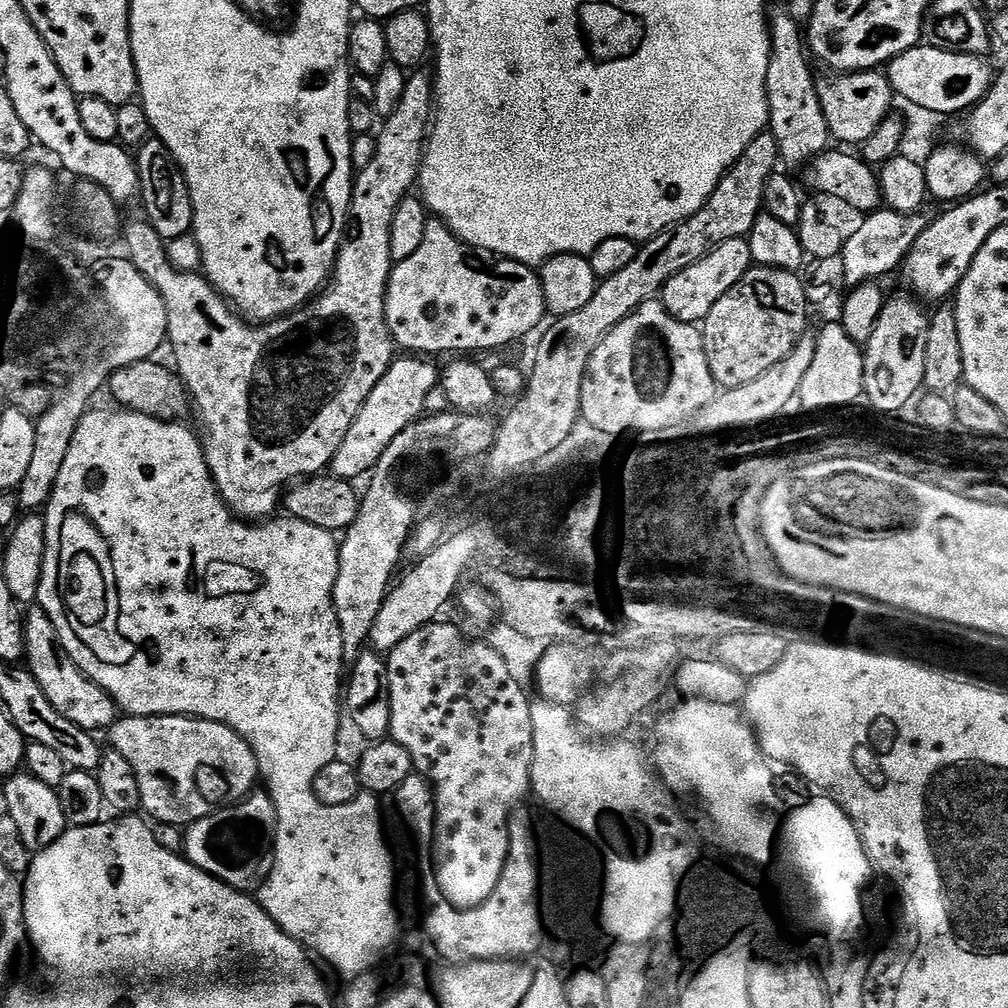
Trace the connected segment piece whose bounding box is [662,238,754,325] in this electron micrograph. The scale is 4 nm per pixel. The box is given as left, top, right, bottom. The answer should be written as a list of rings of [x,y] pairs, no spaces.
[[[730,238],[730,242],[722,242],[722,246],[710,250],[710,254],[686,266],[686,270],[678,270],[678,274],[665,282],[662,289],[663,306],[670,315],[678,318],[678,322],[699,325],[710,314],[710,310],[714,310],[714,305],[724,295],[730,294],[738,282],[742,282],[742,278],[753,266],[747,239]]]

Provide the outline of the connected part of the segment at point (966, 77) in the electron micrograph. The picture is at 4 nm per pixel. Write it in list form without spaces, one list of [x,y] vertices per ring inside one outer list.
[[[924,42],[906,50],[900,56],[889,60],[886,75],[892,84],[893,93],[902,101],[914,106],[924,106],[937,111],[945,118],[952,118],[955,112],[967,113],[976,107],[979,100],[992,88],[994,68],[982,56],[971,56],[965,52],[950,52],[946,48],[933,48]]]

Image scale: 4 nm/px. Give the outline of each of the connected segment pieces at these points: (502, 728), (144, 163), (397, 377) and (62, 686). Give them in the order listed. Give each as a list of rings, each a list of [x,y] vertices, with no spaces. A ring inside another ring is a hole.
[[[433,622],[425,625],[424,628],[414,630],[409,637],[399,642],[391,652],[387,653],[388,673],[390,674],[390,726],[392,727],[391,739],[397,740],[406,750],[412,759],[413,769],[419,775],[427,778],[434,793],[436,805],[435,841],[432,846],[431,855],[434,857],[435,873],[439,895],[445,901],[453,904],[456,908],[476,908],[479,904],[490,900],[495,887],[503,878],[504,864],[508,861],[509,853],[509,823],[507,818],[509,807],[512,804],[523,801],[524,791],[528,792],[532,783],[532,761],[533,746],[532,739],[534,732],[531,730],[531,706],[533,701],[528,698],[525,685],[514,680],[513,675],[506,668],[506,662],[498,650],[491,647],[483,639],[471,640],[464,636],[460,628],[452,624],[440,624]]]
[[[150,138],[145,144],[140,145],[135,153],[134,159],[138,170],[140,171],[140,194],[139,199],[144,200],[144,208],[148,223],[154,226],[154,230],[164,239],[165,242],[186,236],[192,232],[192,199],[190,198],[190,190],[186,186],[186,178],[184,171],[178,166],[178,162],[174,158],[174,154],[170,154],[170,150],[158,138]]]
[[[412,354],[403,358],[405,360],[393,359],[378,386],[374,386],[370,398],[366,398],[358,418],[354,418],[346,438],[342,438],[342,446],[338,446],[338,454],[334,454],[330,465],[331,475],[357,478],[363,472],[371,473],[390,442],[425,415],[426,398],[438,388],[438,368],[428,358],[417,358]]]
[[[32,606],[24,612],[24,655],[26,667],[32,677],[42,686],[42,694],[50,698],[50,706],[62,714],[62,718],[70,718],[74,726],[82,726],[82,730],[93,734],[111,729],[118,719],[118,709],[114,698],[102,686],[98,686],[82,671],[66,654],[60,645],[58,630],[54,630],[54,622],[50,622],[50,614],[39,606]]]

